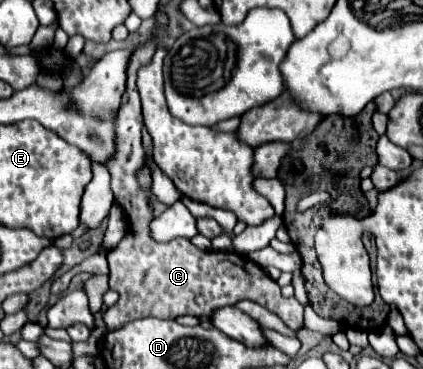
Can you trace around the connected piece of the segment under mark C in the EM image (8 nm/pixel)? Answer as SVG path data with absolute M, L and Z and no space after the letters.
M147 43L143 47L139 47L137 51L133 51L131 55L131 63L127 67L127 95L129 95L129 103L119 107L117 113L117 127L115 127L115 153L111 155L111 159L107 161L109 173L111 173L111 189L115 193L115 197L119 199L125 215L127 215L127 223L129 223L129 231L127 235L119 241L117 247L113 247L107 253L107 261L109 261L109 287L113 291L119 293L119 301L109 307L105 311L105 323L109 329L117 329L133 319L143 319L143 317L157 317L157 319L175 319L177 315L197 315L197 317L207 317L213 309L225 307L225 305L235 305L243 299L249 299L253 303L259 303L261 307L269 309L271 313L275 313L287 327L291 327L293 331L303 329L303 305L295 299L295 297L283 297L279 285L255 263L249 261L249 257L239 255L239 253L227 253L227 251L199 251L195 245L191 245L189 239L173 239L171 243L155 243L149 237L149 223L153 219L151 215L151 207L149 207L149 193L141 191L137 181L135 181L135 171L139 167L143 167L143 147L141 147L141 133L143 133L143 113L141 113L141 99L139 99L139 91L137 91L137 71L143 65L151 63L151 57L155 53L155 43Z

